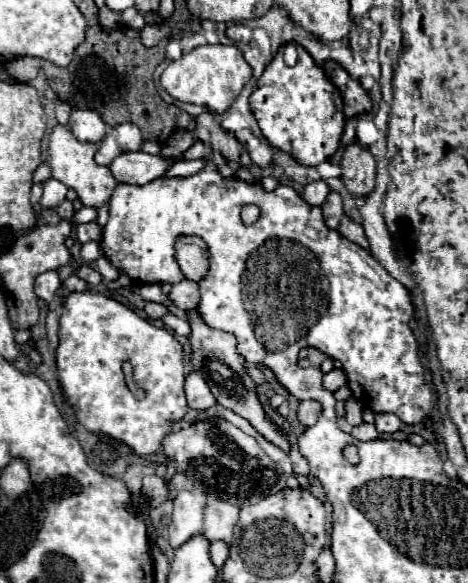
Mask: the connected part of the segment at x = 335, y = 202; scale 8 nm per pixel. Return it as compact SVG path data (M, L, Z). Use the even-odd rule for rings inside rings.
M330 191L324 205L322 205L322 213L324 213L324 221L330 229L338 229L340 225L340 219L344 215L344 209L342 209L342 197L340 193L336 191Z

